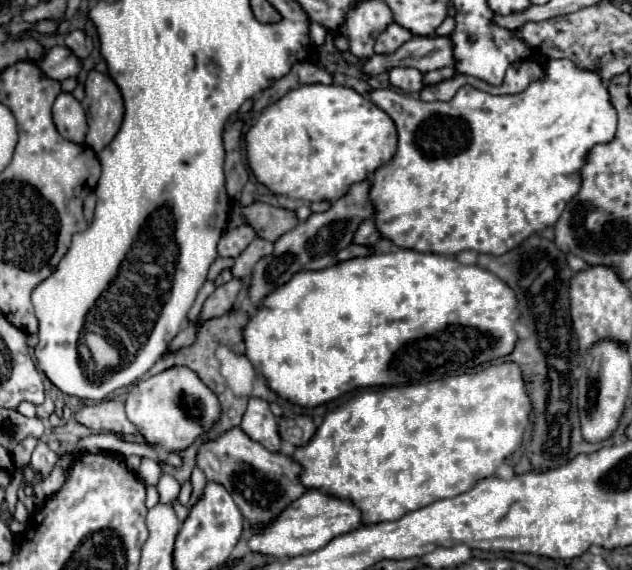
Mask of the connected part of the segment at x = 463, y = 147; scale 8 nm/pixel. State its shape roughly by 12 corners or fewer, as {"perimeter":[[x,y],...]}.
{"perimeter":[[596,72],[514,96],[370,100],[396,246],[506,254],[556,224],[614,138]]}

